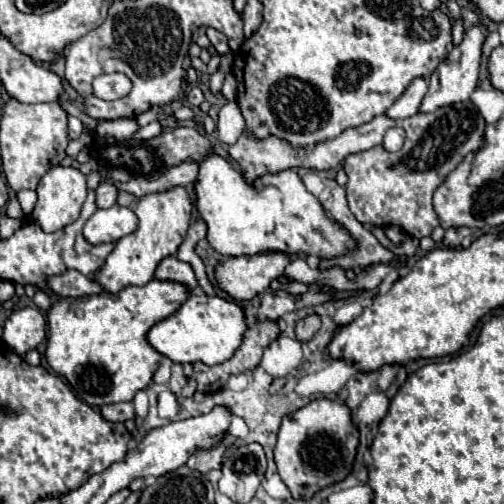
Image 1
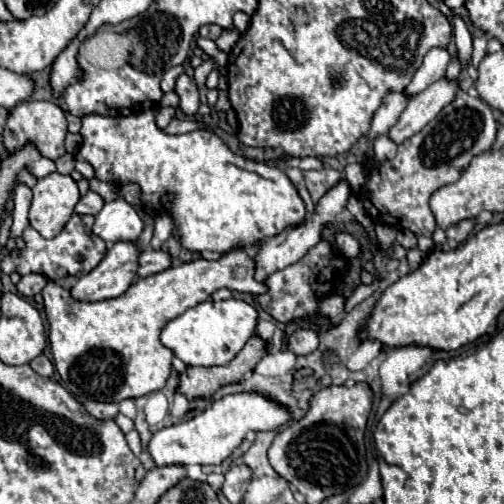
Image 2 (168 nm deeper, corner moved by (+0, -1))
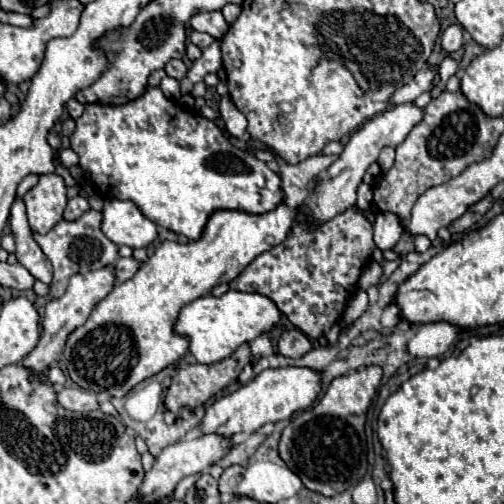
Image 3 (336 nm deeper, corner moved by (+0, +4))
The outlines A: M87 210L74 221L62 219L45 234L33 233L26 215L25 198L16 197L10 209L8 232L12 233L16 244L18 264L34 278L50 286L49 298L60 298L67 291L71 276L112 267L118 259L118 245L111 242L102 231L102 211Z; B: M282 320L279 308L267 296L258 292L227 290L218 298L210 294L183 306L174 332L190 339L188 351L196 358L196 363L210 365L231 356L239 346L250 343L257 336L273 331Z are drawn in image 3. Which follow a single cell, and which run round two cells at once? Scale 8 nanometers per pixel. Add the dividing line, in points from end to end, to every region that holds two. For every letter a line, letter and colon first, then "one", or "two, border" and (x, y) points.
A: two, border (34, 233), (32, 238), (51, 265), (52, 277), (50, 285)
B: one

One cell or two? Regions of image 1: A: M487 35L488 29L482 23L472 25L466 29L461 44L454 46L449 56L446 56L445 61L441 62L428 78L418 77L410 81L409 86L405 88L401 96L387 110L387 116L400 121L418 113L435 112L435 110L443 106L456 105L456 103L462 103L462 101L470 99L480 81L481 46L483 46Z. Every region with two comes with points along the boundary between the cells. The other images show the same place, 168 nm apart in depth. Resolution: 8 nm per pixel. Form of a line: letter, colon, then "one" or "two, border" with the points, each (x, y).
A: two, border (427, 78), (427, 88), (418, 106), (419, 112)

